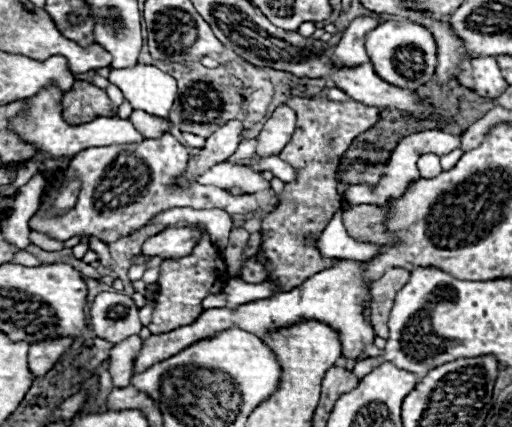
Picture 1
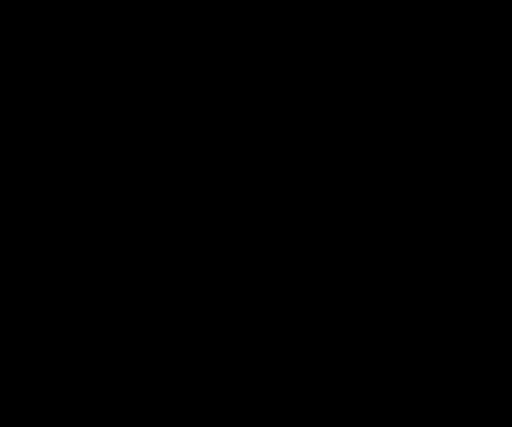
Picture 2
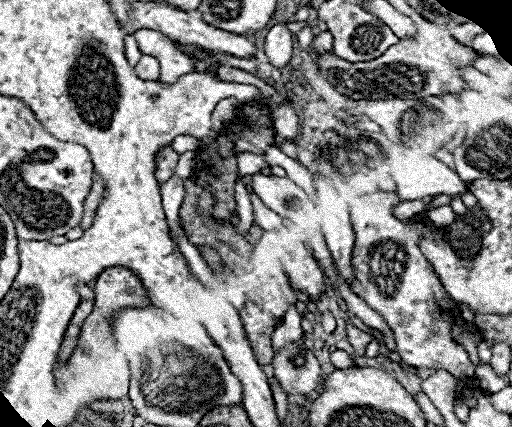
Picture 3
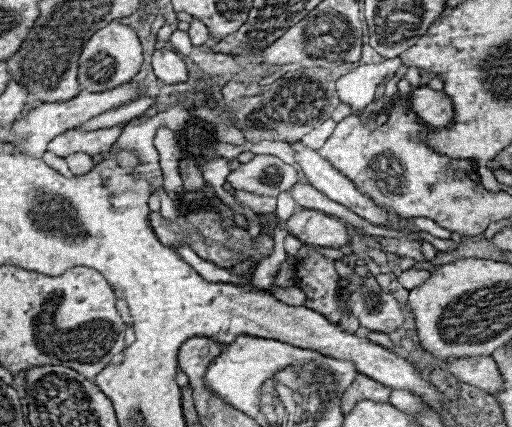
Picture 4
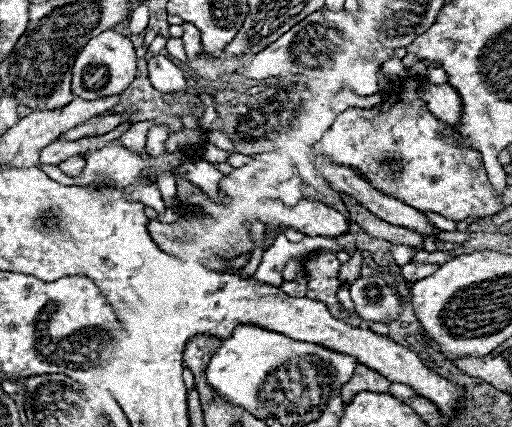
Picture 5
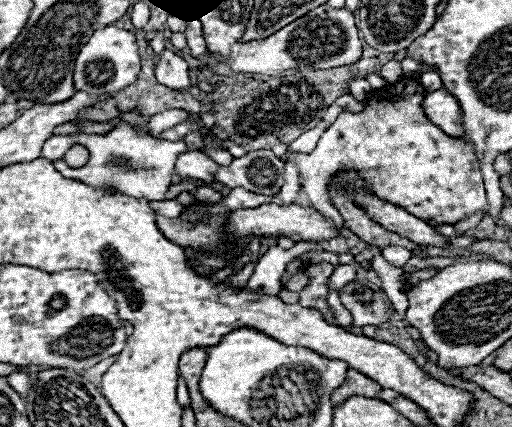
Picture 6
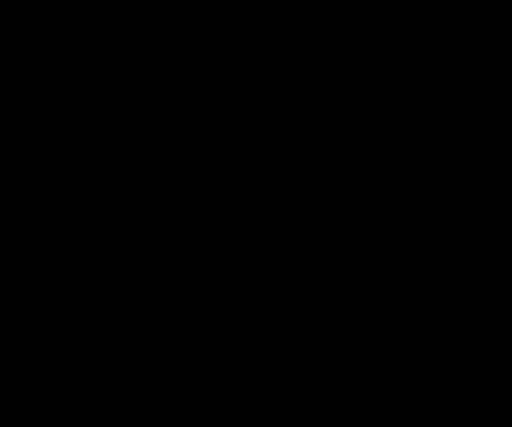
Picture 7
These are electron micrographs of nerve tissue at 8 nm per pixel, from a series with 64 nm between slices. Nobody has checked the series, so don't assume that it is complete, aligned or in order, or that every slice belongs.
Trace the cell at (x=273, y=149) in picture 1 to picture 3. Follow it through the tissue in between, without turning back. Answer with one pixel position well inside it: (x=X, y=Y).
(x=285, y=119)

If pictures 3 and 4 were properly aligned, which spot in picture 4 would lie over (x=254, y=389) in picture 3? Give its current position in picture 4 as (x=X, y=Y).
(x=365, y=356)

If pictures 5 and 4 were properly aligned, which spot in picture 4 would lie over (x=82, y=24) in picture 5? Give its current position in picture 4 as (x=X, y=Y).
(x=87, y=17)

